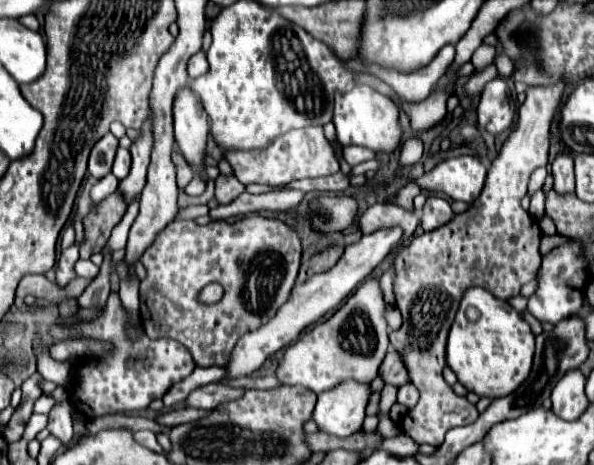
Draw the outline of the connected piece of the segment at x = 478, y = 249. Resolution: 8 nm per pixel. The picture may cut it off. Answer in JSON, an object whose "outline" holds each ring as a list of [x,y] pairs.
{"outline":[[[559,80],[551,86],[543,88],[527,88],[527,100],[519,106],[519,122],[517,128],[509,134],[507,142],[503,144],[499,156],[493,160],[485,188],[481,196],[473,202],[473,206],[463,212],[453,216],[453,220],[433,232],[423,232],[411,240],[411,244],[401,246],[399,252],[395,252],[393,260],[393,270],[395,270],[395,280],[393,280],[393,294],[395,294],[395,306],[401,310],[403,324],[399,330],[391,332],[391,346],[393,350],[401,356],[409,382],[413,382],[419,390],[419,402],[415,408],[409,408],[407,414],[401,418],[401,430],[411,436],[417,444],[431,444],[431,446],[441,446],[441,440],[445,438],[447,430],[455,426],[467,426],[477,420],[479,412],[477,408],[463,396],[457,396],[451,386],[443,380],[443,368],[447,366],[445,362],[445,346],[447,346],[447,334],[453,324],[459,300],[463,292],[473,284],[487,288],[493,292],[493,296],[501,300],[509,300],[521,292],[521,286],[535,280],[539,268],[541,268],[541,254],[539,254],[539,240],[541,240],[541,230],[537,220],[529,216],[521,208],[521,198],[527,194],[527,182],[529,176],[535,168],[547,164],[549,156],[549,128],[553,114],[559,106],[561,94],[565,90],[565,84]]]}

